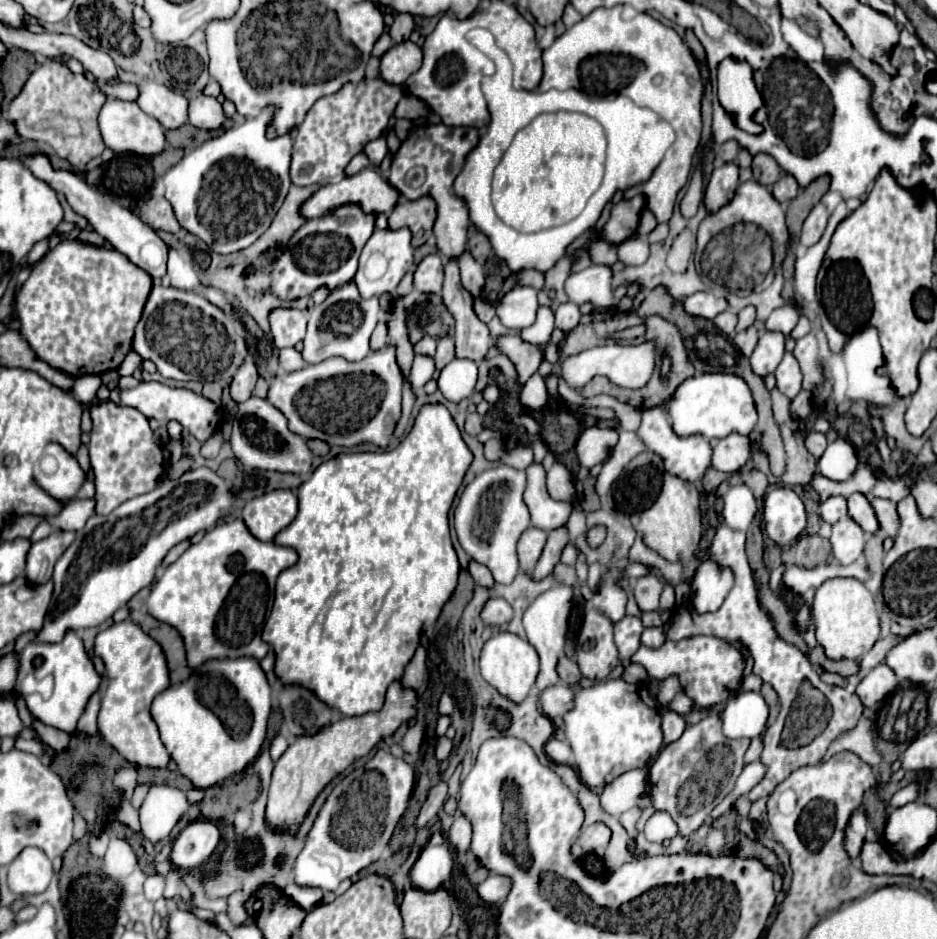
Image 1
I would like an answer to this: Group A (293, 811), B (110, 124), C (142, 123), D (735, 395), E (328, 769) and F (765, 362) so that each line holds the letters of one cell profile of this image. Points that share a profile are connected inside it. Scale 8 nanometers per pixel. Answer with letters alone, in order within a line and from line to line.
A E
B C
D
F

